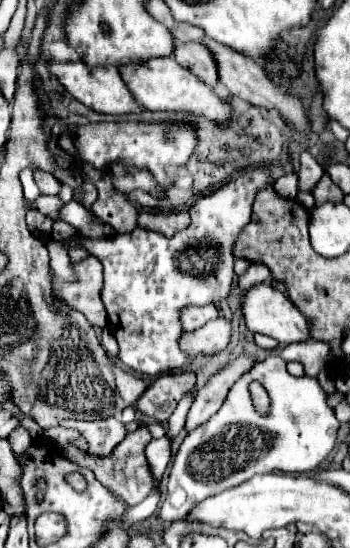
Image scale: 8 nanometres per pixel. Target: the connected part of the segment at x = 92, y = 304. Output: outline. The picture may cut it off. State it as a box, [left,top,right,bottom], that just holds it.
[54,256,108,328]

